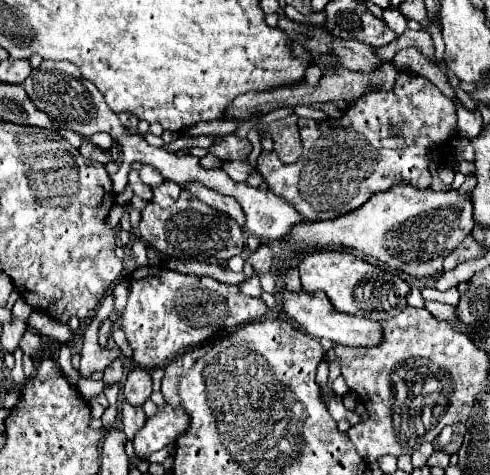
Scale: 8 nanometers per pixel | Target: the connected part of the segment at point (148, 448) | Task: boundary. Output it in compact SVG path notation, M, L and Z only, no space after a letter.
M168 403L158 407L156 415L152 415L134 437L136 457L146 457L174 443L180 435L184 435L184 431L188 431L188 413L182 407L172 407Z

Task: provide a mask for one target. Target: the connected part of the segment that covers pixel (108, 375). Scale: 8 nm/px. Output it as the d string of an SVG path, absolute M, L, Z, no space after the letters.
M114 359L106 369L104 369L104 385L110 387L114 383L120 383L122 379L122 361Z

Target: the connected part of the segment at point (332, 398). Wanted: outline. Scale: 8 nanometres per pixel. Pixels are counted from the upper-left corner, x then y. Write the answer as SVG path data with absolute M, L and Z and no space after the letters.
M325 390L322 391L322 395L325 399L330 416L336 422L339 422L342 419L347 419L351 426L362 423L362 417L358 416L353 411L347 410L343 405L342 398L336 395L334 391Z

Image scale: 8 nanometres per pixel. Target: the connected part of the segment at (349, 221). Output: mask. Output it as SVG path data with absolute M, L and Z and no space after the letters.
M398 183L392 191L372 195L364 207L358 207L340 219L306 221L300 227L294 227L288 239L284 239L282 249L352 249L352 253L384 261L390 267L400 267L400 271L412 277L432 277L442 273L444 257L448 257L466 235L470 235L472 227L472 201L468 195L460 195L456 189L444 193L436 193L432 189L414 191L414 187L408 187L406 183Z

